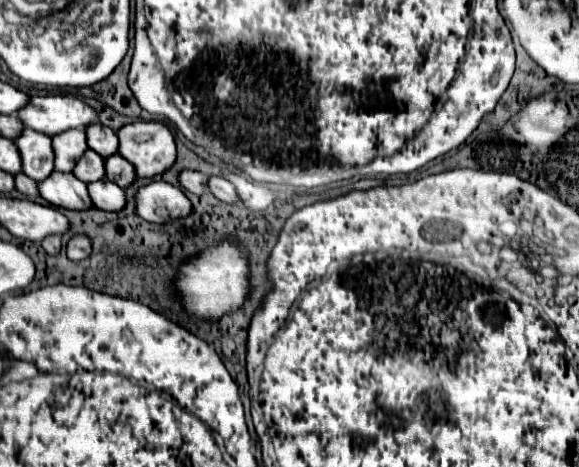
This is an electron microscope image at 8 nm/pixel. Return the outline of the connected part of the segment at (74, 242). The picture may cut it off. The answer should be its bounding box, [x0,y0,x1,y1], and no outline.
[66,236,92,262]

